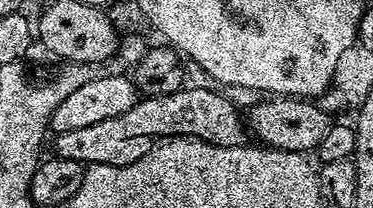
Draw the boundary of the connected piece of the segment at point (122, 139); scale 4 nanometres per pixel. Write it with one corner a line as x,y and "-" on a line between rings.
185,87
170,95
144,97
137,100
130,111
123,115
114,115
114,119
102,119
102,123
94,123
91,127
82,127
75,131
62,131
55,134
55,156
62,159
74,159
79,165
129,165
138,163
142,155
146,155
157,143
173,137
192,137
195,141
205,141
218,147
234,147
241,144
246,137
246,125
242,120
241,110
232,106
230,101
214,91

